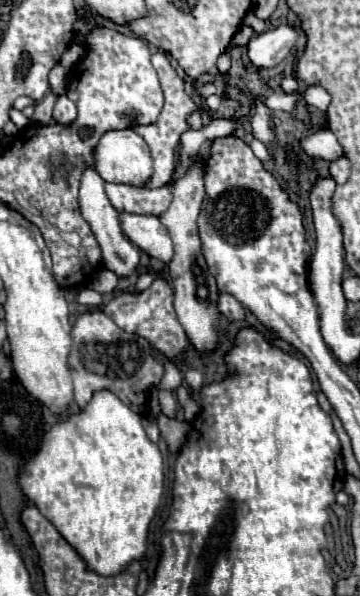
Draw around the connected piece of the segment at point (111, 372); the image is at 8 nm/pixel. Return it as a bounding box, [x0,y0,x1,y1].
[69,310,163,414]

